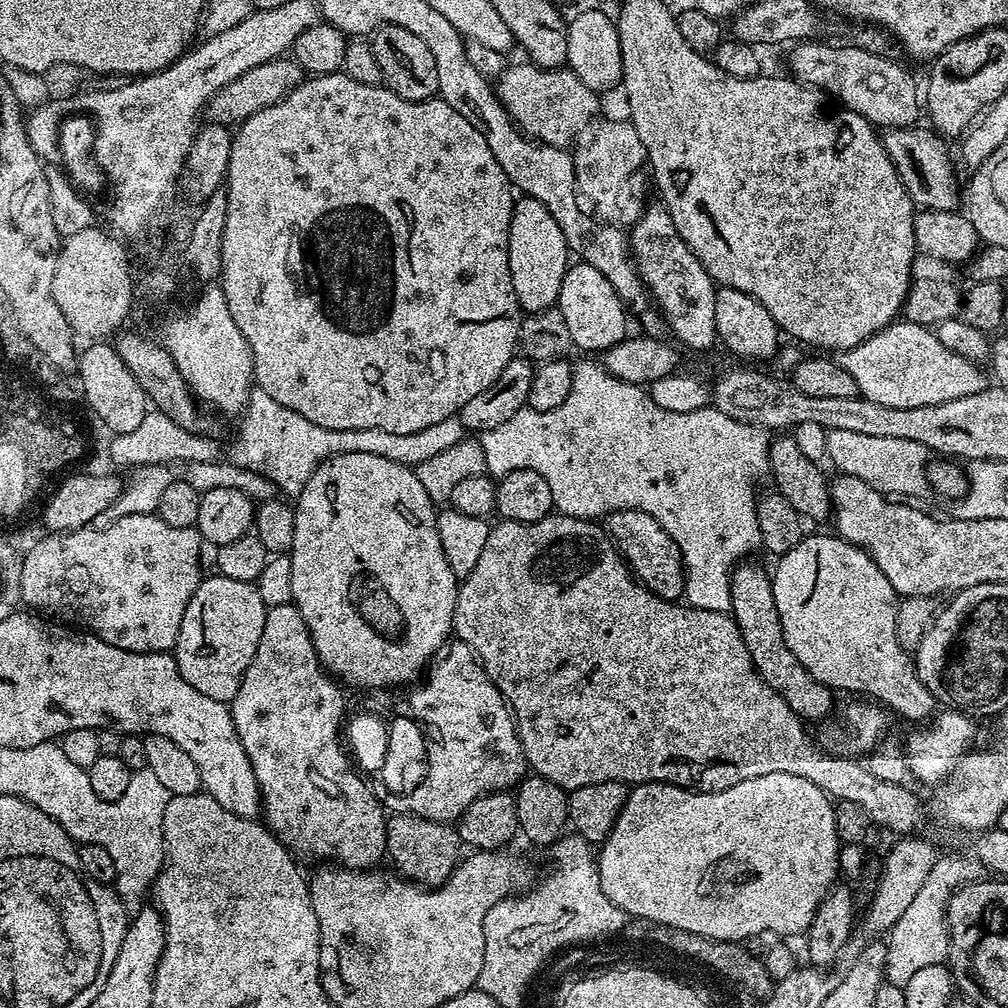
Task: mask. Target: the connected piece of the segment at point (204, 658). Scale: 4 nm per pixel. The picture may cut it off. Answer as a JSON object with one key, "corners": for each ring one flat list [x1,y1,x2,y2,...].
{"corners":[[211,575,201,579,179,613,174,655,182,678,186,678,194,690,206,694,206,698,228,704,238,694,242,678,258,650,268,609,255,584]]}

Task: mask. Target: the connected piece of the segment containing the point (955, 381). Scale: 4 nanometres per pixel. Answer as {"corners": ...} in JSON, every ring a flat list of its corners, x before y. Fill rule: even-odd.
{"corners":[[893,322,843,353,838,362,854,378,857,393,881,406,934,406,978,394,990,384,989,373,984,373,977,361,946,350,935,331,922,324]]}

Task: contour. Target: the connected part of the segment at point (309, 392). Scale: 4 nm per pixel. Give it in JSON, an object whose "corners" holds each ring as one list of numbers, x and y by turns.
{"corners":[[343,71,331,72,325,76,309,75,300,81,300,85,294,91,287,92,281,100,274,102,274,106,266,106,258,110,258,114,250,114,250,118,243,120,235,129,226,187,228,189,226,230,222,230,222,270,218,287,224,291,226,306,230,306,230,318,234,318,234,326,242,330,242,338,246,338,250,346,255,387,266,390,266,394,270,394,274,402,282,402,282,406,294,410,294,414,302,414,302,418,306,418,312,424,326,426,326,430,387,430,389,434,418,434,418,430,426,430,426,426,434,426,438,422,446,422,446,418,456,416,462,410,462,406,470,402,470,398,475,398,492,386,507,363,517,355,522,309,514,294,514,282,508,261,508,231,514,189,506,178,502,166,498,166,498,158,494,158,490,146,486,146,484,135,469,120,462,118,462,114,458,114,458,110,454,110,454,106,450,106,445,100,433,98,422,102,406,101,387,86,363,84,345,76]]}

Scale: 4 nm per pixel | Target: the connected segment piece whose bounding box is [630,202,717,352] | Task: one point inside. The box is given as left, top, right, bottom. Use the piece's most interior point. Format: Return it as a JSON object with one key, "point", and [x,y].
{"point":[685,292]}

